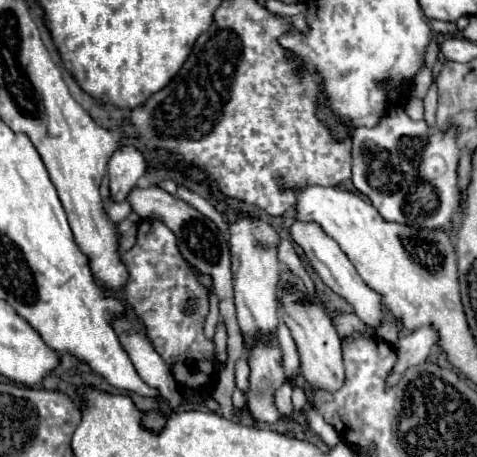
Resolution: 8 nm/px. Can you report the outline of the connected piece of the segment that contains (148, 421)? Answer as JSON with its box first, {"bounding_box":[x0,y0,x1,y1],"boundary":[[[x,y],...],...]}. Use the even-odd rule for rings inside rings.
{"bounding_box":[144,411,164,431],"boundary":[[[150,411],[146,417],[144,417],[144,425],[146,427],[150,427],[150,429],[154,429],[154,431],[158,431],[158,429],[162,429],[162,425],[164,425],[164,411]]]}

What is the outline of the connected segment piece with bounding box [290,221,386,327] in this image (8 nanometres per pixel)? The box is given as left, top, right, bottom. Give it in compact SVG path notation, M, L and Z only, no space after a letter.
M294 221L290 233L292 233L292 239L304 249L306 257L310 259L312 267L316 269L316 273L324 279L324 283L326 283L328 287L332 287L338 295L342 295L342 297L354 307L356 315L358 315L366 325L378 327L380 321L382 321L382 317L384 317L384 313L386 313L384 307L380 305L380 297L378 297L378 293L374 293L374 291L360 279L358 271L356 271L354 265L348 261L346 253L342 253L342 249L338 247L338 243L336 243L318 223L314 223L314 221Z

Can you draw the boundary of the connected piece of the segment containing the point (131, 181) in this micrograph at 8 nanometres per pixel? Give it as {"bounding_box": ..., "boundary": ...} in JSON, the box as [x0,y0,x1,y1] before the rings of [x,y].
{"bounding_box":[108,147,146,201],"boundary":[[[134,147],[118,149],[108,161],[110,177],[110,201],[126,201],[128,193],[136,187],[136,181],[146,173],[146,163],[142,153]]]}

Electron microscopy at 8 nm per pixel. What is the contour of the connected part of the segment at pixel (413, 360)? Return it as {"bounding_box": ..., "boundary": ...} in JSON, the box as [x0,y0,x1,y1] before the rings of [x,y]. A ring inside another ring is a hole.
{"bounding_box":[386,327,438,387],"boundary":[[[422,327],[418,331],[406,333],[404,337],[398,339],[398,343],[394,345],[396,351],[396,363],[386,379],[388,387],[396,387],[402,381],[402,375],[406,369],[420,365],[426,361],[430,347],[436,343],[438,333],[434,333],[434,329],[430,327]]]}

